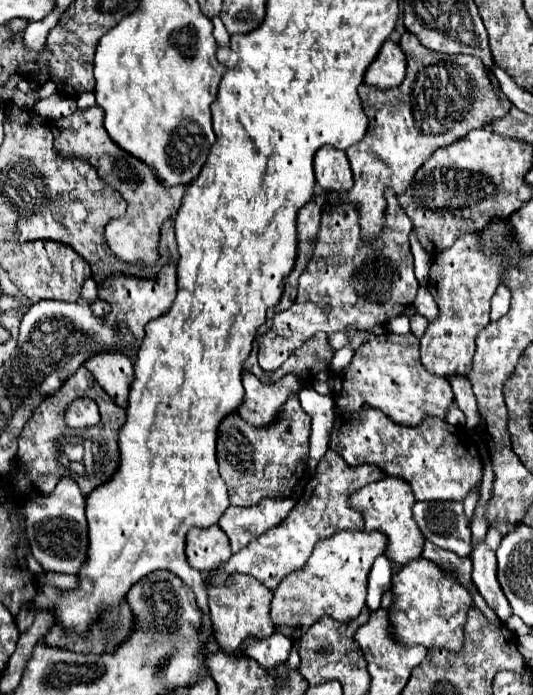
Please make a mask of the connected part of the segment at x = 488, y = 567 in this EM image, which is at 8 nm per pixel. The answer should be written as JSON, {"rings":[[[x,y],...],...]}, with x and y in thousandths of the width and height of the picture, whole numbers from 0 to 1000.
{"rings":[[[897,783],[886,791],[886,812],[889,812],[886,835],[901,849],[901,858],[916,866],[919,875],[927,875],[927,881],[946,895],[961,883],[961,875],[931,829],[931,797],[912,783]]]}

